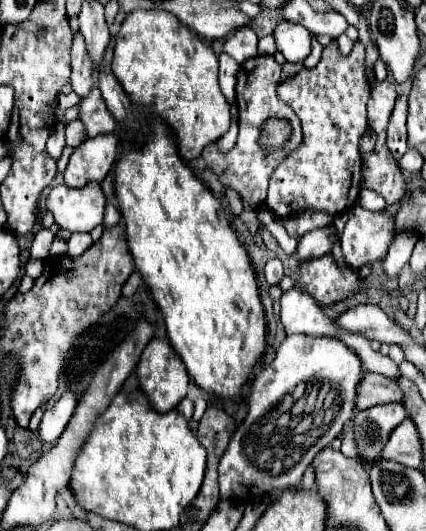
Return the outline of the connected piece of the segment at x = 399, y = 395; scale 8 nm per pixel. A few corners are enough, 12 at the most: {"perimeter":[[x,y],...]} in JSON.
{"perimeter":[[365,373],[357,393],[359,411],[403,403],[397,381]]}

